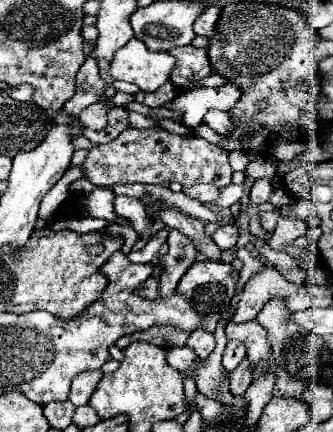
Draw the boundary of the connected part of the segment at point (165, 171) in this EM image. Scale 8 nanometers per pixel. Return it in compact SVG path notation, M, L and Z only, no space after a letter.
M127 127L117 139L107 145L97 145L89 151L87 161L83 163L85 175L93 185L129 185L159 184L167 185L177 181L181 185L209 183L215 187L227 187L231 183L231 167L227 159L227 151L207 143L205 139L179 137L167 133L165 129L135 129Z

